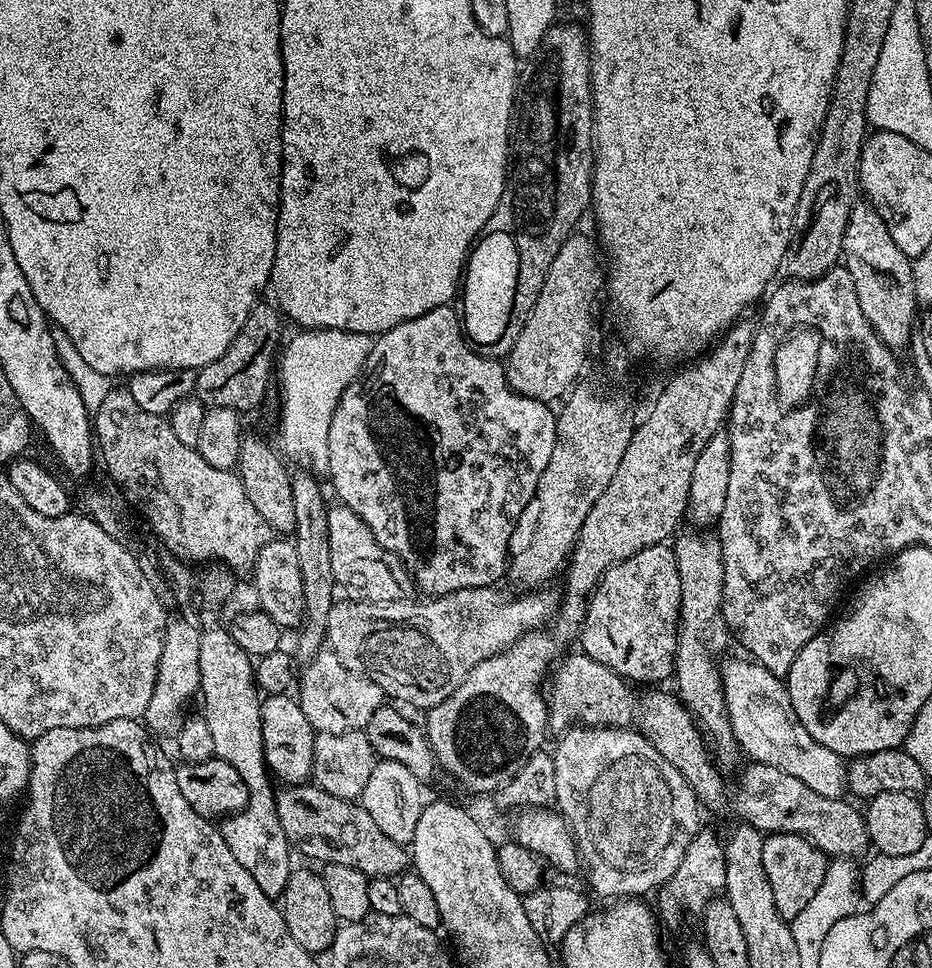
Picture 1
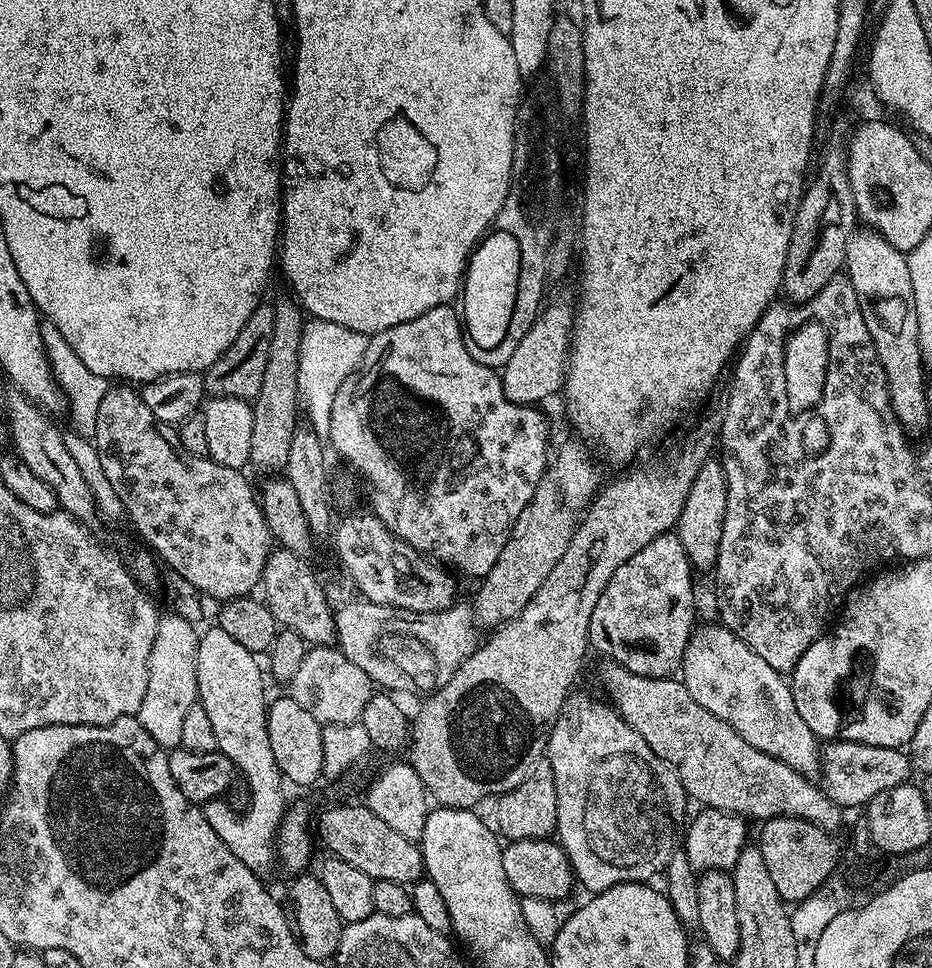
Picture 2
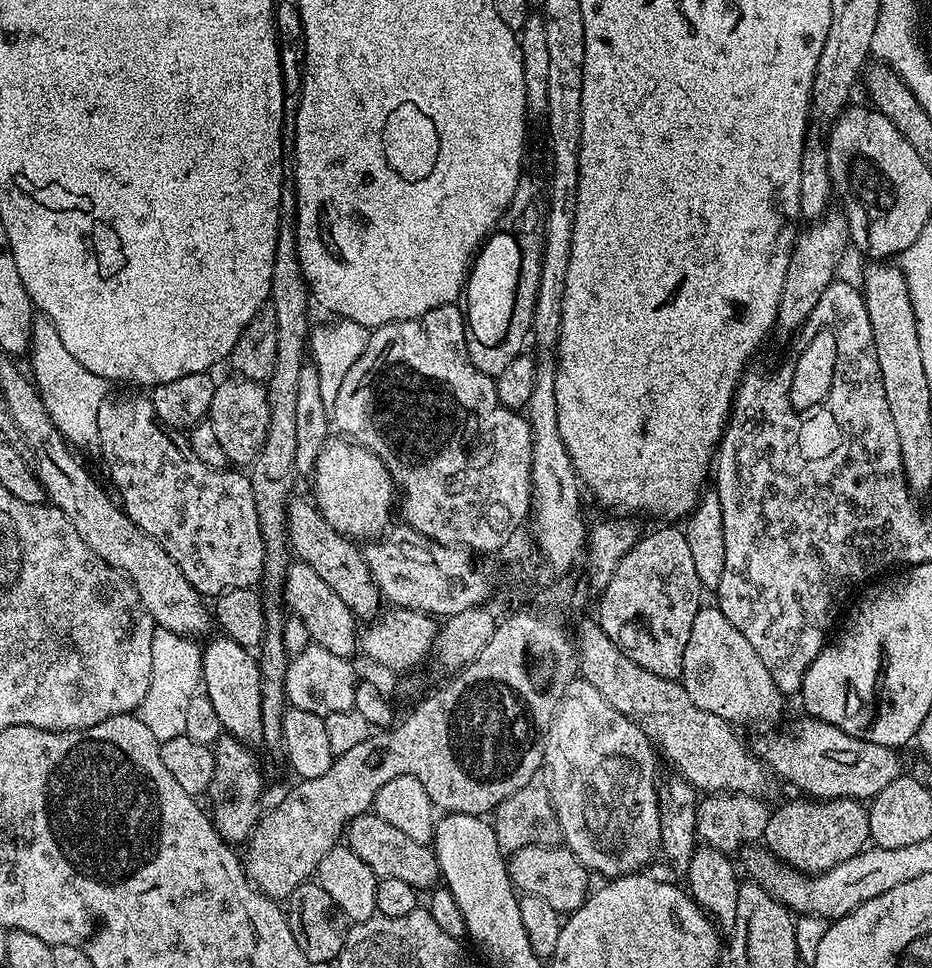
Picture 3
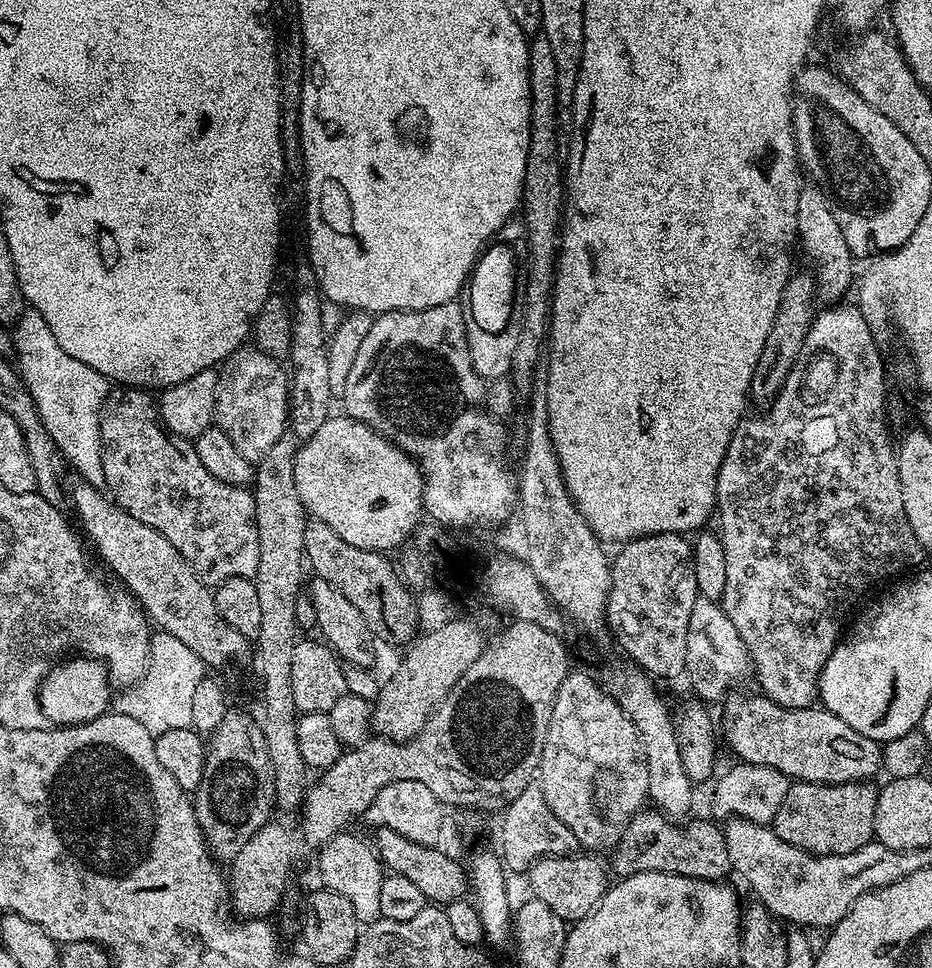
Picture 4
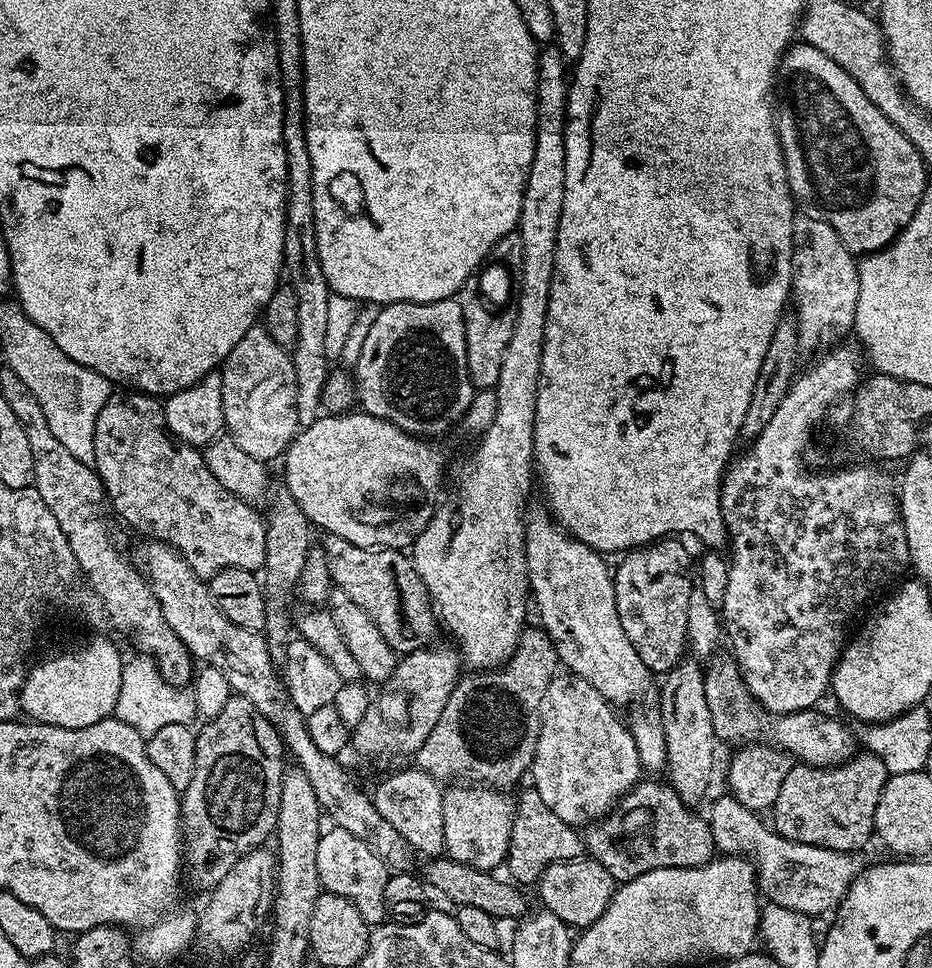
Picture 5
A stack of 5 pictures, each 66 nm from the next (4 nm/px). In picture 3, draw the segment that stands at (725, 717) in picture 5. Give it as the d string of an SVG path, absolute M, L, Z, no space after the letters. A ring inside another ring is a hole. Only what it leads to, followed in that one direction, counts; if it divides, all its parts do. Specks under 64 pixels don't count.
M803 718L793 726L790 732L768 732L760 736L754 743L754 751L760 757L760 761L773 773L785 776L796 788L801 788L801 793L812 798L832 800L834 798L850 798L861 802L871 801L890 782L894 782L902 774L897 749L878 746L874 742L859 740L857 736L851 736L842 731L838 726L830 726L825 720L813 720Z

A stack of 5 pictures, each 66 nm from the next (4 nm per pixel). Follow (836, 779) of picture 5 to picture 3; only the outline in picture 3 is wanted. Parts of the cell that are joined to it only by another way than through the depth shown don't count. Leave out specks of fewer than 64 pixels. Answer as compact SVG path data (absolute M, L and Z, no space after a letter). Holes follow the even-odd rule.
M800 798L773 811L762 837L768 851L799 872L815 874L854 858L870 844L868 809L861 801L850 798Z

